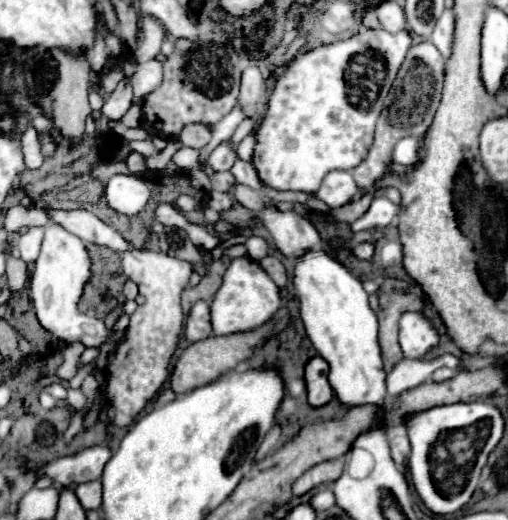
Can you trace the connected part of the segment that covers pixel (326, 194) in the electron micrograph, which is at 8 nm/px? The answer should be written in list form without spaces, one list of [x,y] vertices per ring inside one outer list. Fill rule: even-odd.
[[[332,171],[324,177],[316,197],[328,207],[342,207],[356,195],[356,191],[358,185],[348,171]]]

